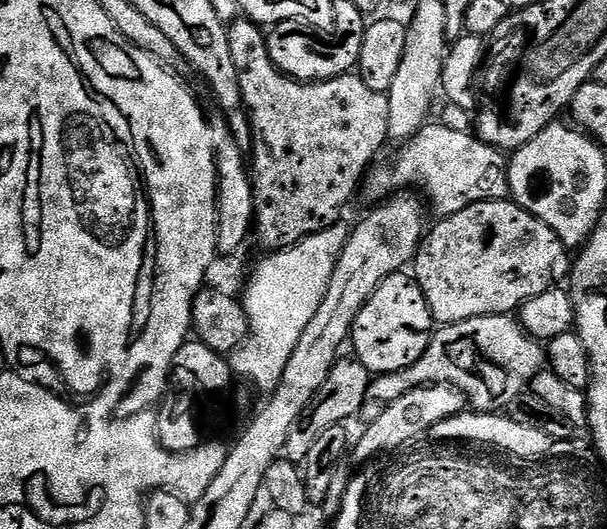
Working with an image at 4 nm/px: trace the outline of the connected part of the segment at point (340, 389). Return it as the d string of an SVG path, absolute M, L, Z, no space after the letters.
M342 357L333 365L323 388L319 388L309 407L301 414L301 419L291 428L283 451L284 457L289 461L296 464L304 463L305 457L311 452L311 447L315 445L315 440L319 440L319 436L323 436L327 428L348 423L348 418L362 413L371 375L369 369L357 361L356 357L348 357Z

